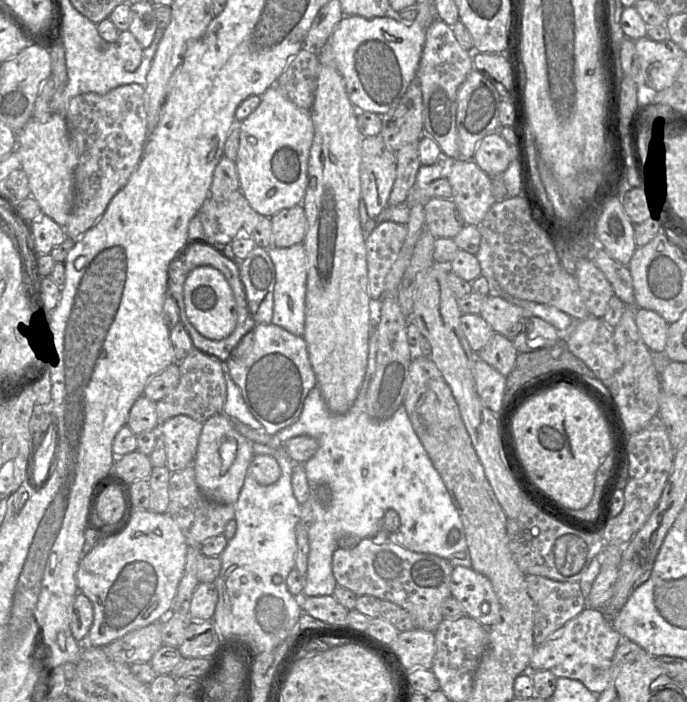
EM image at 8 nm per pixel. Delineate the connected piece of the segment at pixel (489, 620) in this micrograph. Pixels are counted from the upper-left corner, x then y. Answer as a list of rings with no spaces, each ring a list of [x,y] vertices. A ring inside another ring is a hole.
[[[455,566],[450,578],[451,596],[463,606],[467,616],[485,627],[501,620],[501,607],[487,577],[472,568]]]

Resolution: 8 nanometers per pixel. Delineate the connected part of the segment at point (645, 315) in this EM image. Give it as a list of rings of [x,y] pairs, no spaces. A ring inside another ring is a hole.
[[[636,308],[635,323],[642,340],[652,352],[665,350],[669,324],[658,313],[645,308]]]

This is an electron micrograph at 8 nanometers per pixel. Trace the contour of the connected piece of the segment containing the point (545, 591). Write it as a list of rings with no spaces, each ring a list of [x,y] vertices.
[[[539,575],[525,576],[527,591],[534,603],[533,640],[536,646],[557,635],[565,624],[586,607],[579,582],[560,582]]]

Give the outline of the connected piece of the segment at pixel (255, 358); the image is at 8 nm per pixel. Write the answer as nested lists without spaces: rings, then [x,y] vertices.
[[[272,323],[255,324],[255,327],[234,349],[227,362],[223,364],[239,387],[250,413],[262,424],[265,432],[270,436],[275,436],[299,418],[308,393],[317,386],[304,337],[295,336]]]

